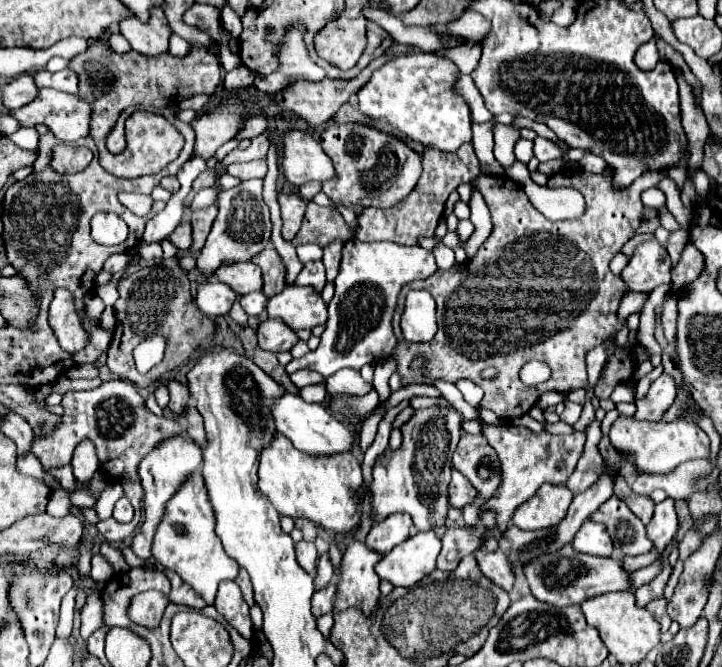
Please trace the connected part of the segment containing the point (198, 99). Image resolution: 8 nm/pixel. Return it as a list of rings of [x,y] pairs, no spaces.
[[[194,95],[194,97],[186,99],[184,103],[180,103],[180,109],[194,109],[194,111],[200,113],[206,103],[208,103],[208,97],[206,95]]]

